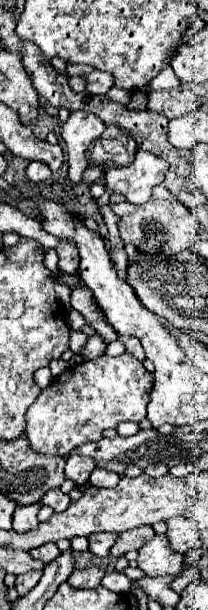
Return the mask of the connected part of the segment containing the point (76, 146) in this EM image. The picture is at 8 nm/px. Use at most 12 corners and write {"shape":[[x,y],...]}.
{"shape":[[73,110],[61,126],[69,178],[83,184],[87,146],[105,124],[99,116]]}

